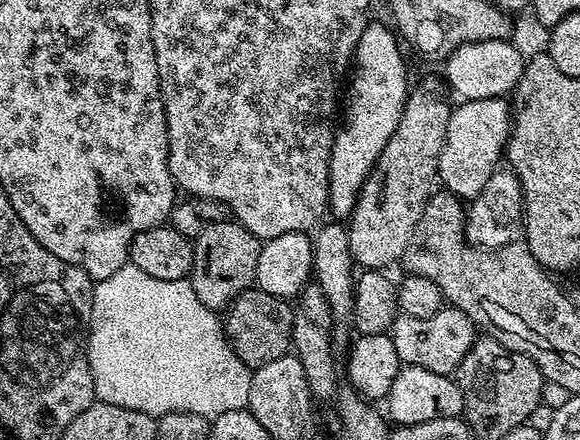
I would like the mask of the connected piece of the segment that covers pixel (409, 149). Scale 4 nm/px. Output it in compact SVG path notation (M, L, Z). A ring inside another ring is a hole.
M428 81L424 89L413 88L409 92L402 119L398 119L390 143L382 147L382 155L378 155L360 189L352 215L347 218L352 260L361 270L384 271L389 268L387 265L395 261L397 264L403 258L410 235L414 235L414 227L418 219L422 219L422 211L434 192L438 181L438 159L453 111L453 106L444 98L445 90L441 89L436 89L435 83Z

